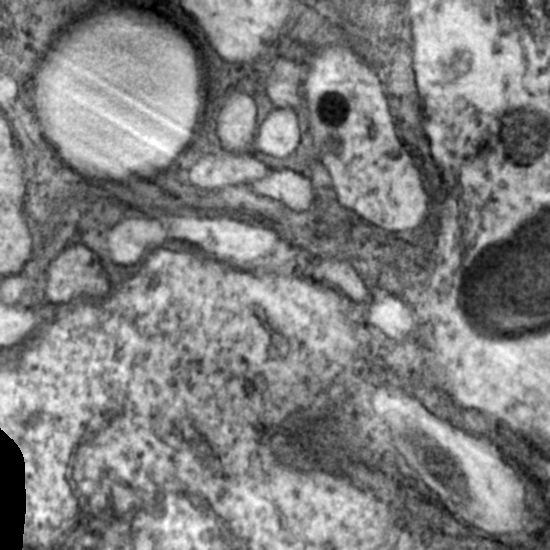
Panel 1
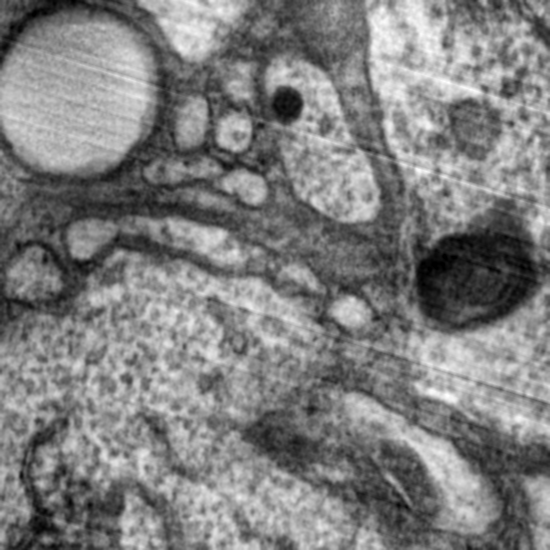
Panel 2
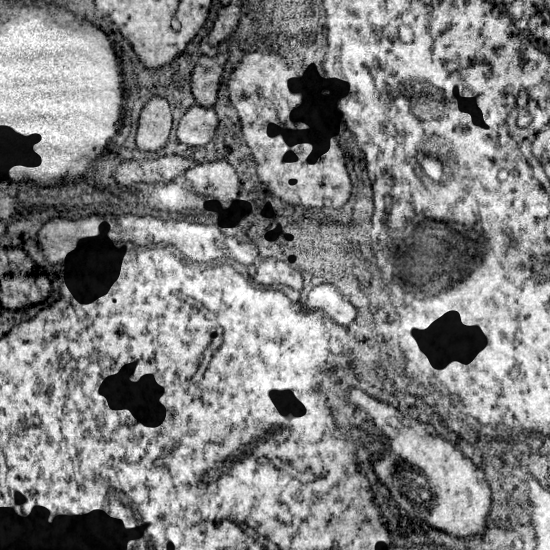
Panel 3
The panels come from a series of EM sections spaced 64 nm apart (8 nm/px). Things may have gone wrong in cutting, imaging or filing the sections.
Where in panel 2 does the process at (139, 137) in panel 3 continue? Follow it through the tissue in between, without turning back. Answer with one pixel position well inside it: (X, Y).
(192, 124)

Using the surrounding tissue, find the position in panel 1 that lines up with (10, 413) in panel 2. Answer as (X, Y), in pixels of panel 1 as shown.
(54, 415)

